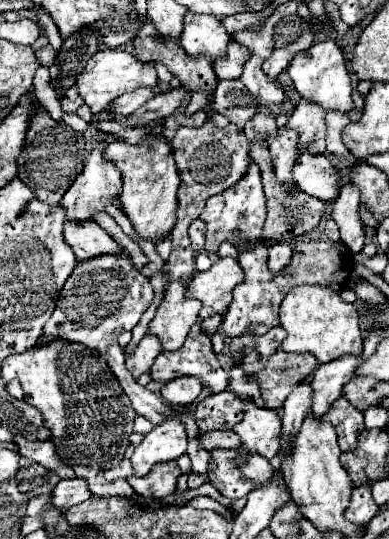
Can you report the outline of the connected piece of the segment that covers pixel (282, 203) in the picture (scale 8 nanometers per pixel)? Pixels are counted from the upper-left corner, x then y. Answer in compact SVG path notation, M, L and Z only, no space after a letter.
M255 139L251 141L251 151L249 157L259 165L261 169L261 177L263 177L263 187L265 187L265 197L267 197L267 221L263 227L263 239L269 241L281 241L281 239L291 239L297 235L303 235L307 231L311 231L319 221L321 215L325 211L325 201L315 199L311 195L305 195L303 191L293 191L291 187L285 187L285 183L281 183L275 177L275 169L273 169L273 159L267 147L265 139Z

